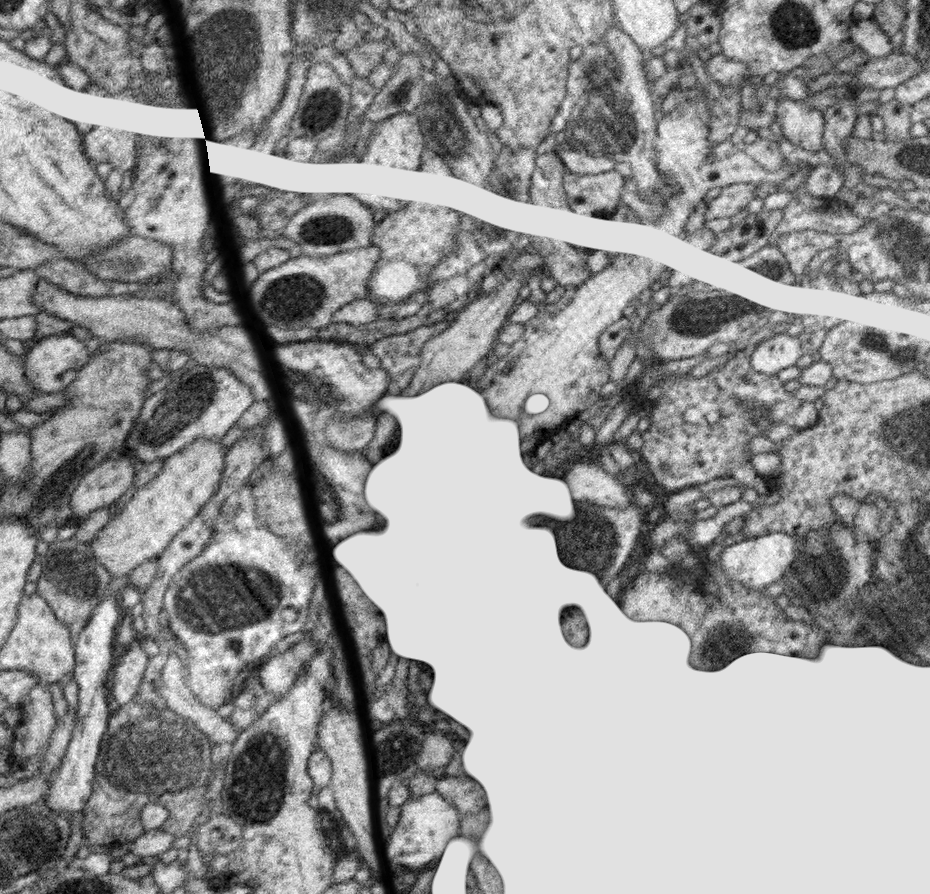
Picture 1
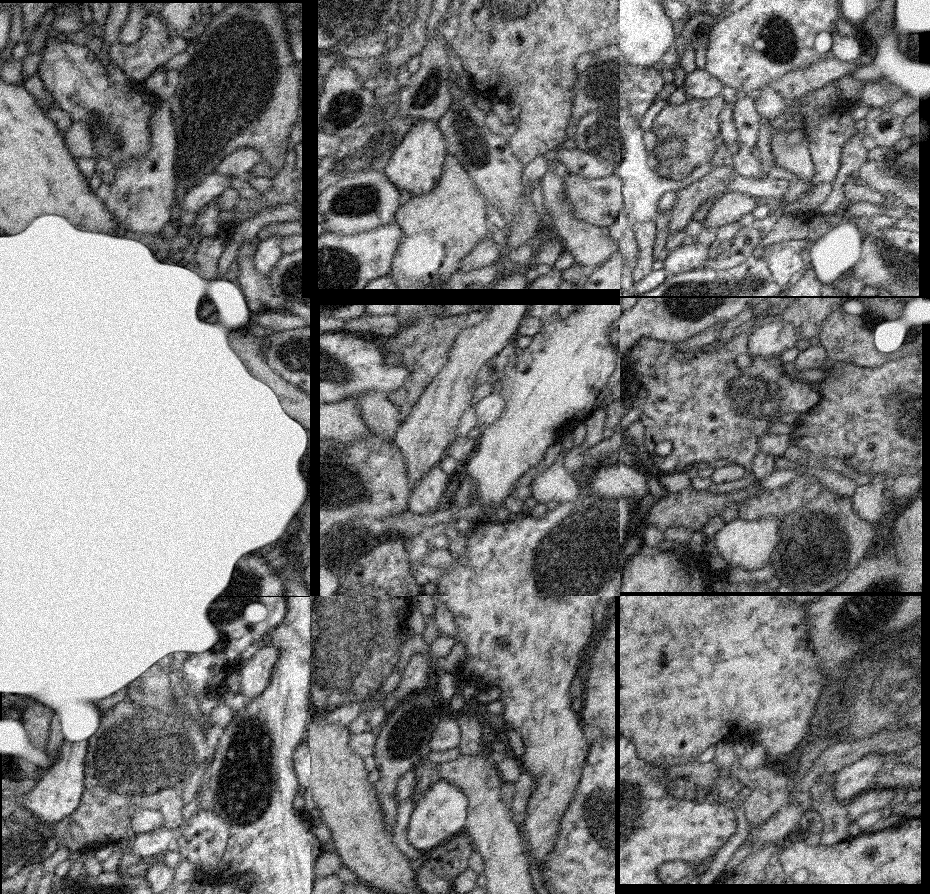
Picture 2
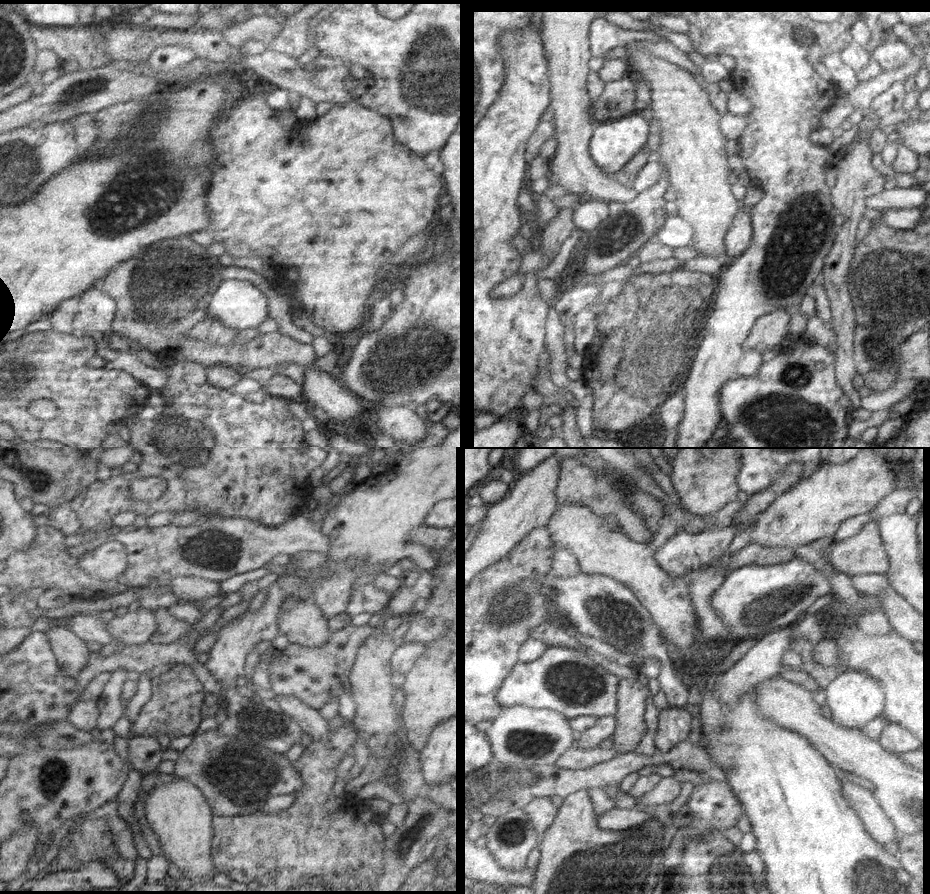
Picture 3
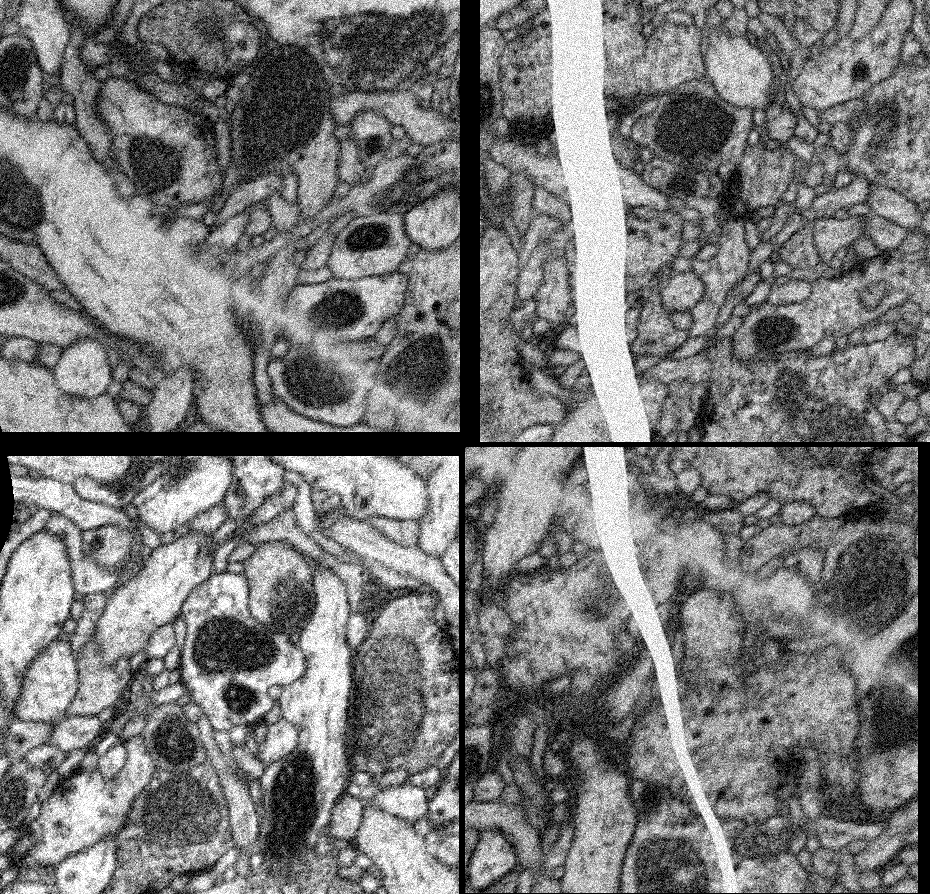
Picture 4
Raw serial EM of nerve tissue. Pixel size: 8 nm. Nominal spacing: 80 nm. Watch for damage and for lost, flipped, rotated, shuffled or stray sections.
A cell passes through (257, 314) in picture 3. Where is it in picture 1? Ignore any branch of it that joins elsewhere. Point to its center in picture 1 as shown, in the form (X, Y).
(756, 563)

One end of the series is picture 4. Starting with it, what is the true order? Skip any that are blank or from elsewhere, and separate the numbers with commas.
4, 3, 2, 1

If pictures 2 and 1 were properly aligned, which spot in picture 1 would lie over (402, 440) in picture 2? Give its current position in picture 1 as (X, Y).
(367, 453)

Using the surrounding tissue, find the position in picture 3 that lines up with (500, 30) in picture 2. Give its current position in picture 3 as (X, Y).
(338, 861)

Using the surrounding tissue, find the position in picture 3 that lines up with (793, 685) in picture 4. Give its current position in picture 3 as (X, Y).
(274, 219)

